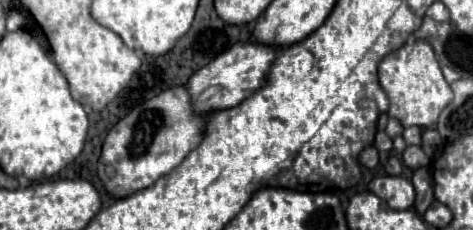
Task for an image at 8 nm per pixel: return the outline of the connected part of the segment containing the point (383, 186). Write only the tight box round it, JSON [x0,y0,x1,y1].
[368,176,416,210]

